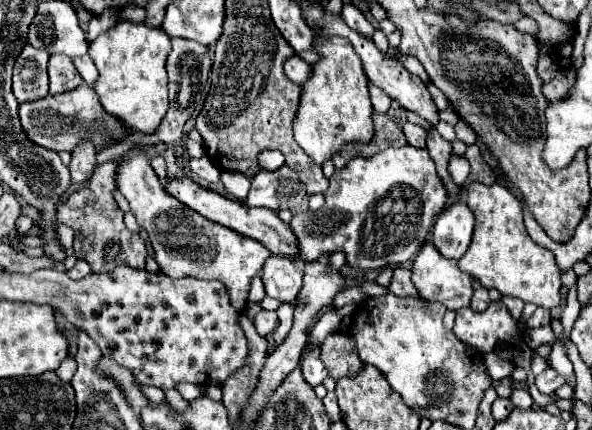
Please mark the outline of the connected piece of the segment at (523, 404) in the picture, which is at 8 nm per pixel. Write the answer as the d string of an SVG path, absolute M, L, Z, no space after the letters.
M514 390L508 400L512 402L514 408L520 408L520 410L528 410L532 406L532 402L534 402L532 396L528 394L528 390Z

